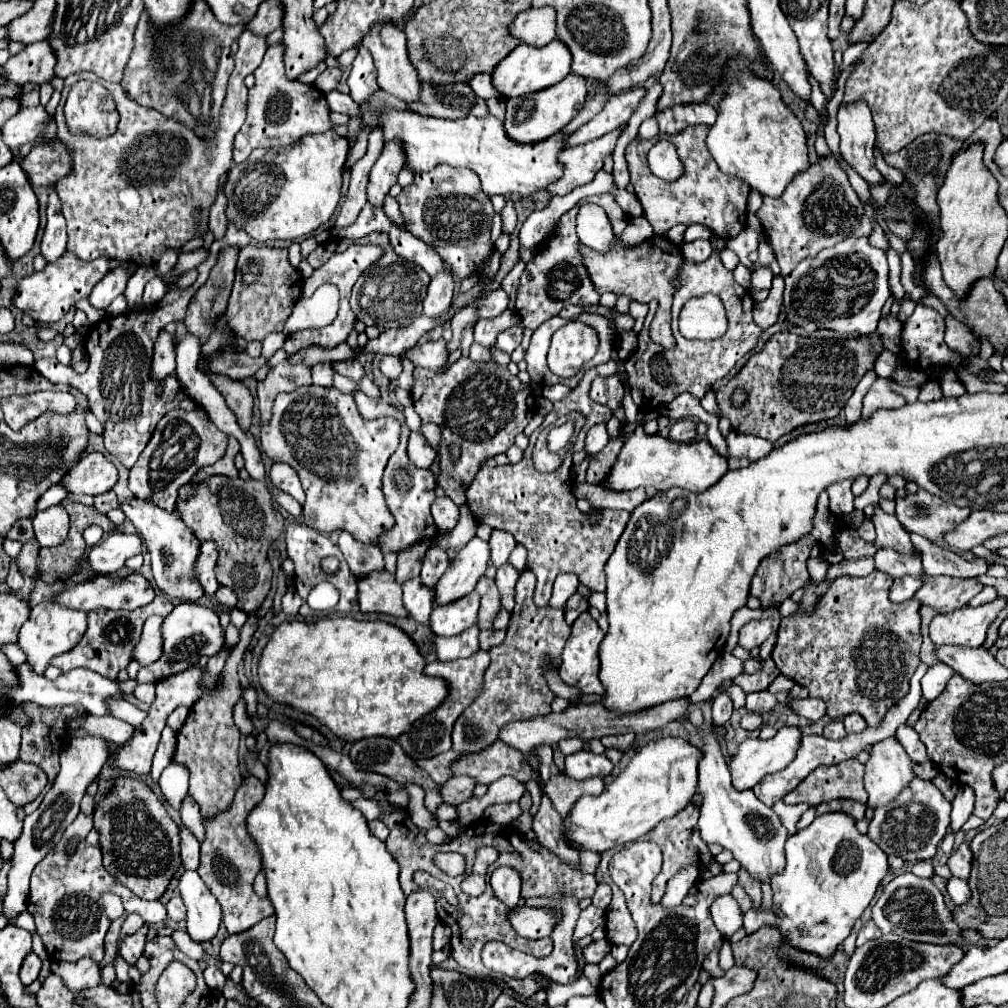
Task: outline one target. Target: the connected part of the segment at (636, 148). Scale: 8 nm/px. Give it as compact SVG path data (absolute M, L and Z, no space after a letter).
M690 125L684 131L676 135L656 135L656 139L668 137L668 141L676 147L678 157L684 165L684 175L676 181L664 181L648 169L648 151L656 143L654 139L650 141L632 141L626 147L626 161L628 161L628 171L630 171L630 181L634 185L636 197L640 197L640 203L644 207L644 217L650 221L654 227L656 235L662 235L666 229L670 229L676 223L692 225L692 223L702 223L712 229L712 233L720 239L734 239L740 231L746 227L746 207L748 207L748 195L750 187L736 179L720 173L716 161L710 157L706 149L706 135L708 135L708 125Z

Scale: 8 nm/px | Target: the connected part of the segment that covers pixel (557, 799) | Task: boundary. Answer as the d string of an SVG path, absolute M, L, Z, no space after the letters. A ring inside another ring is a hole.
M564 775L552 777L548 783L544 783L544 793L552 799L554 809L566 817L566 813L570 813L574 801L578 801L578 797L582 795L598 795L604 789L604 781L598 777L586 779L586 781L576 781Z

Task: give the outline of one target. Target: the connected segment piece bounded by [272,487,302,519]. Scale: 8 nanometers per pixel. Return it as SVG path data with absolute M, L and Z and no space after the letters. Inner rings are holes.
M272 487L272 493L274 493L274 497L276 497L276 503L278 503L282 509L286 509L290 515L294 515L296 519L302 515L302 505L300 505L294 497L290 497L288 493L282 493L282 489L274 489L274 487Z

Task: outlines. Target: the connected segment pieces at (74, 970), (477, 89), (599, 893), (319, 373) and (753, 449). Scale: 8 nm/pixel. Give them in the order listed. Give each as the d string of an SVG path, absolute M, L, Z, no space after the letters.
M88 957L78 959L74 963L52 961L50 963L50 971L56 973L56 975L60 975L62 981L64 981L64 985L68 989L72 989L72 991L82 991L101 983L100 965L94 963Z
M478 73L472 77L470 87L474 89L474 93L482 99L492 99L492 97L500 97L498 89L494 89L494 83L490 83L490 73Z
M600 883L598 889L596 889L596 893L594 893L594 897L592 897L592 905L600 907L600 909L606 909L608 903L610 903L610 899L612 899L610 887L606 883Z
M330 362L316 364L311 370L313 384L322 387L332 386L334 373Z
M734 433L726 437L728 449L730 449L730 459L750 459L756 461L760 457L766 457L772 451L772 443L766 439L760 439L756 435L744 435L744 433Z

